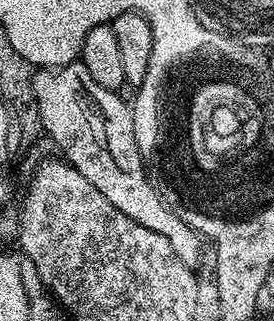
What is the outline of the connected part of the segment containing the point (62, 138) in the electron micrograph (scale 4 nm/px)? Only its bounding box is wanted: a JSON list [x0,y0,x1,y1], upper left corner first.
[32,62,202,269]

